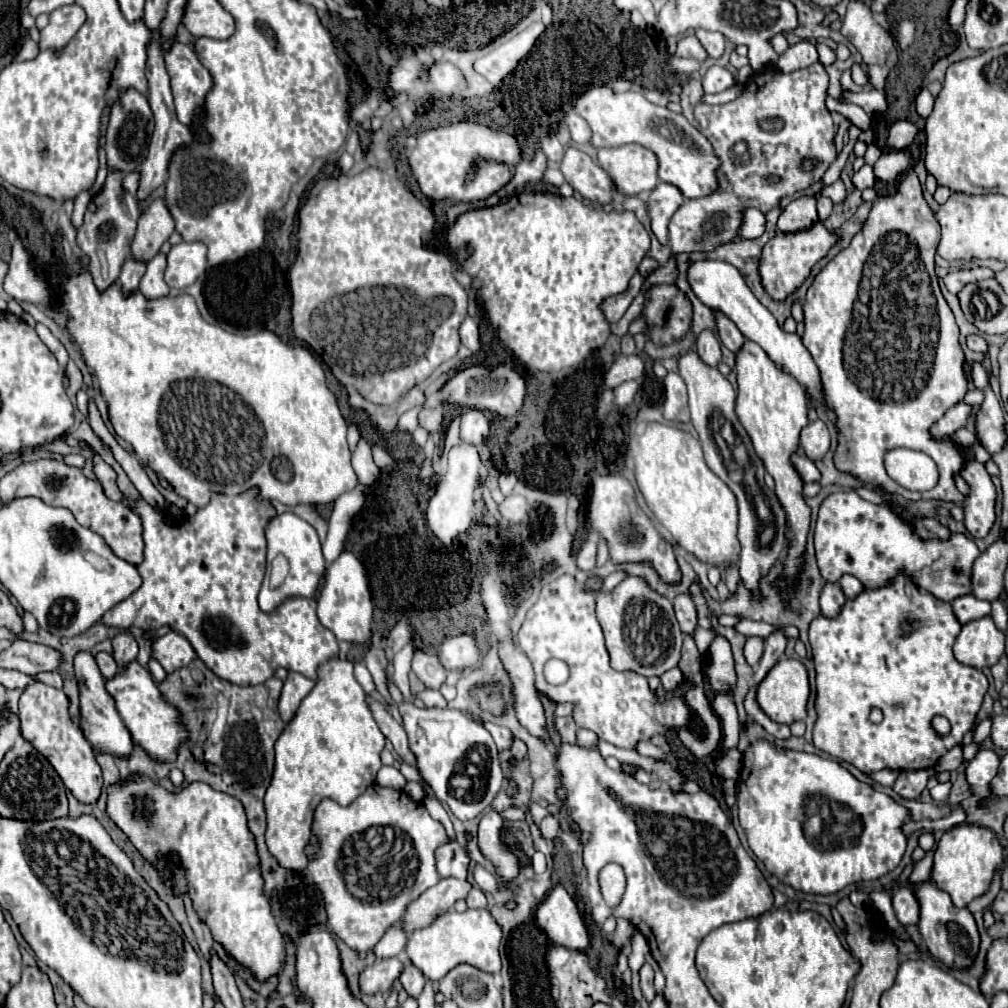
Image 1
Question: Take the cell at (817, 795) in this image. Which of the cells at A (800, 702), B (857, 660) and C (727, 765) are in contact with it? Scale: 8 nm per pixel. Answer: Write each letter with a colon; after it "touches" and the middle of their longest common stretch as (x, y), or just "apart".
A: apart
B: touches (830, 757)
C: touches (741, 766)

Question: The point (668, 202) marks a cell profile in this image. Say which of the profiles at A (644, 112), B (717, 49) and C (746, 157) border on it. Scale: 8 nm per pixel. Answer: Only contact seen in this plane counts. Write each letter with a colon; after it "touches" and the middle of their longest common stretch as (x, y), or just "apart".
A: touches (676, 187)
B: apart
C: touches (669, 219)

